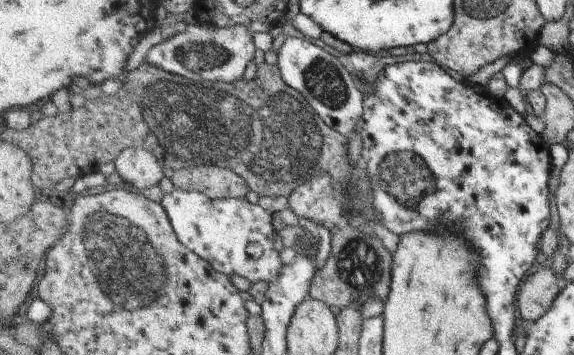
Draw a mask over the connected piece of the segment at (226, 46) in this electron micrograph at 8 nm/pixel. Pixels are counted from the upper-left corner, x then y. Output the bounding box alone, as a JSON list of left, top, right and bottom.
[145,24,257,83]

